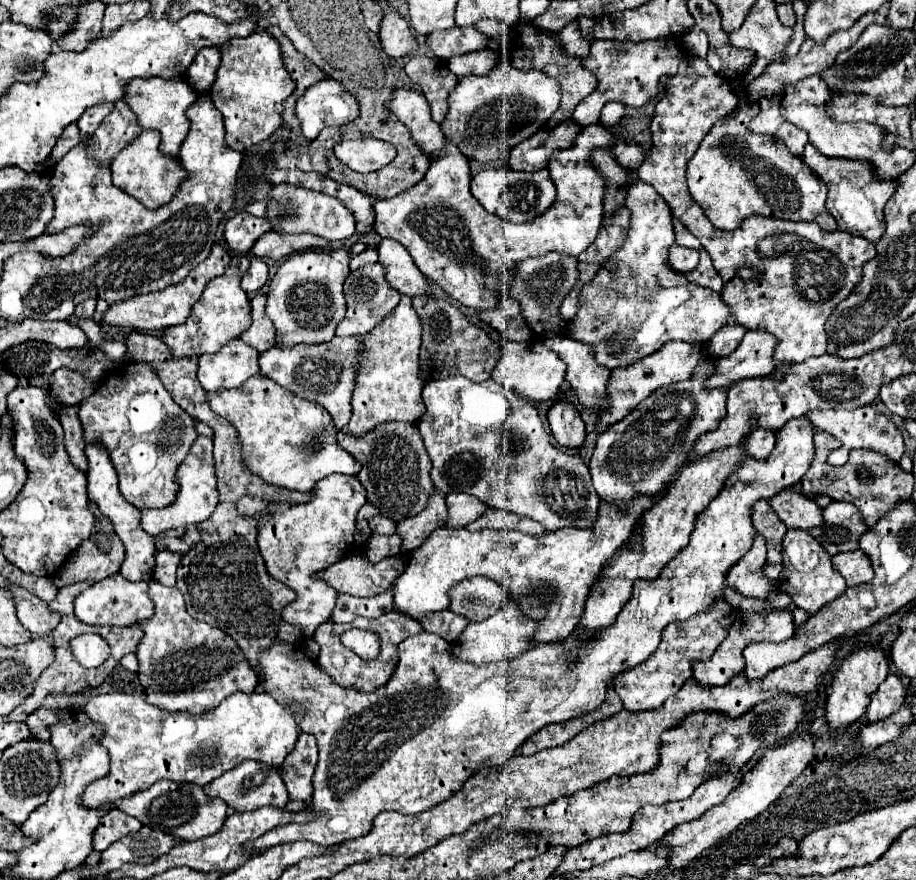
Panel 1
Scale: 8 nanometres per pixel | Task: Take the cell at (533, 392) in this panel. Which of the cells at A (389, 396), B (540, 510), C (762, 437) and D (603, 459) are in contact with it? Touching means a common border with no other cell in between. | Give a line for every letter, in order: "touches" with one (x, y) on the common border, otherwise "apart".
A: apart
B: touches (514, 390)
C: apart
D: apart

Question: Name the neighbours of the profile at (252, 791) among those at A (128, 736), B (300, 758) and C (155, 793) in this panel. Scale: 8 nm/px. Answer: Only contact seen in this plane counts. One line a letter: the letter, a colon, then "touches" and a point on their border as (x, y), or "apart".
A: touches (240, 763)
B: touches (283, 782)
C: touches (218, 798)

